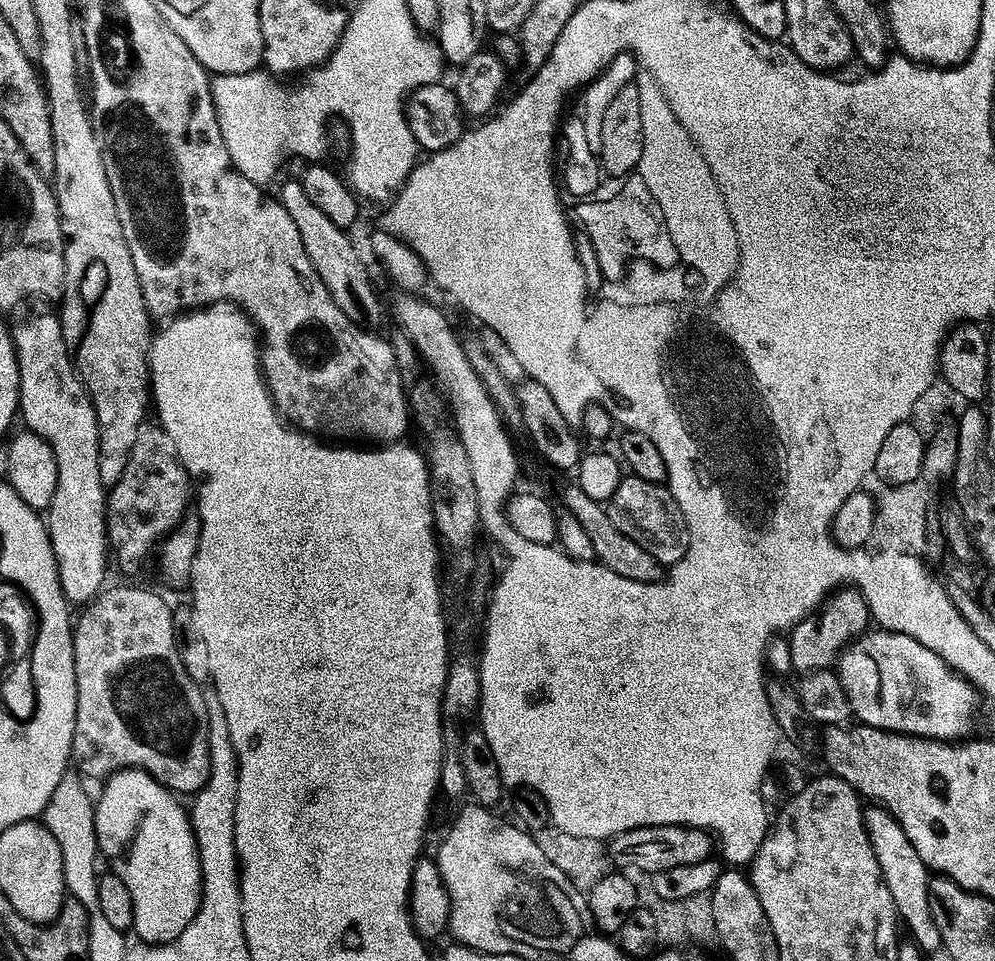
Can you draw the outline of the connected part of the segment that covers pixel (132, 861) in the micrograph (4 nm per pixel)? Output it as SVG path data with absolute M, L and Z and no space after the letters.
M117 772L103 788L104 793L100 798L98 796L95 805L97 842L103 859L112 863L111 871L126 882L126 890L130 890L130 898L134 898L135 935L156 936L152 938L181 936L200 913L200 902L204 899L204 875L189 809L180 805L181 797L177 793L163 788L149 772Z

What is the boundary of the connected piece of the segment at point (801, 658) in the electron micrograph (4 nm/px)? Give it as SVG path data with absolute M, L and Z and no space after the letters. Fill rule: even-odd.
M848 586L837 591L811 616L807 616L801 624L791 629L792 641L788 644L788 652L792 655L792 664L800 674L827 672L839 661L841 652L858 636L864 635L870 628L868 603L859 590Z

